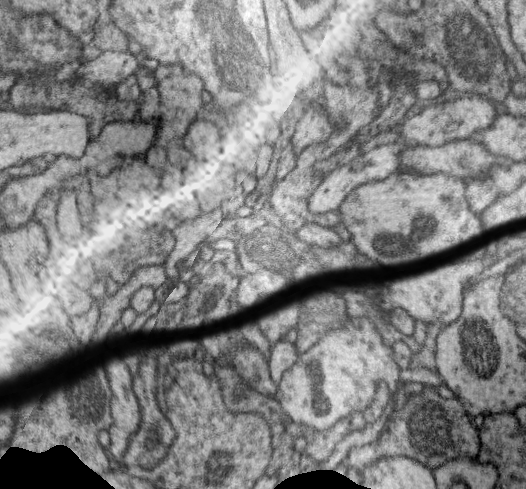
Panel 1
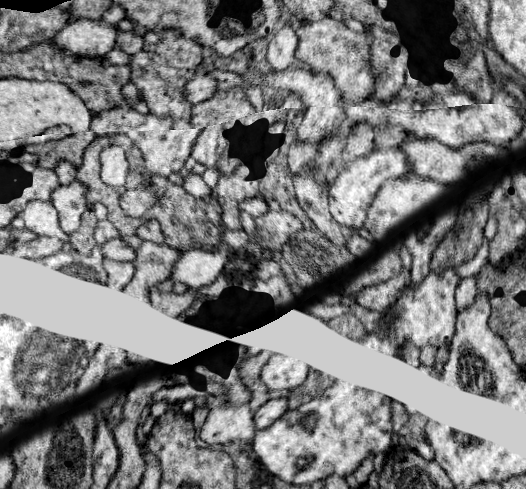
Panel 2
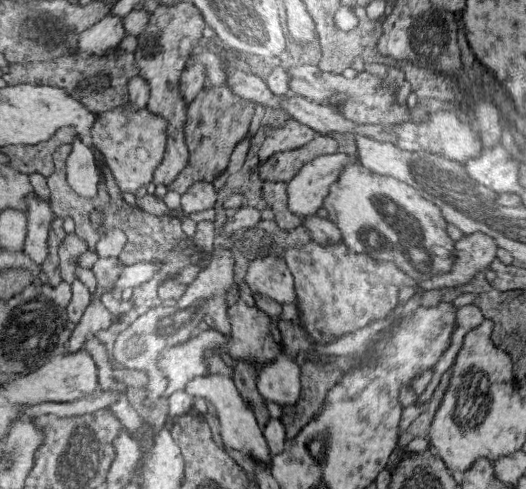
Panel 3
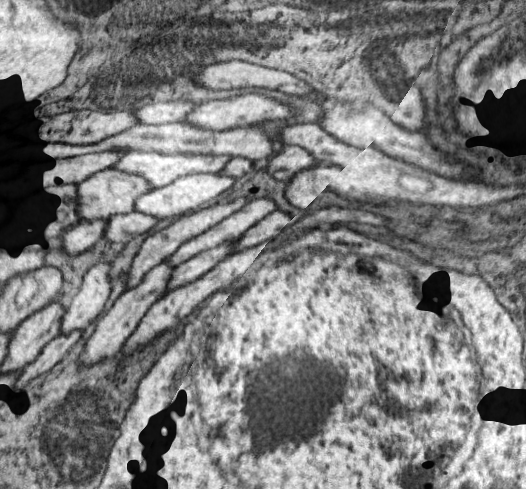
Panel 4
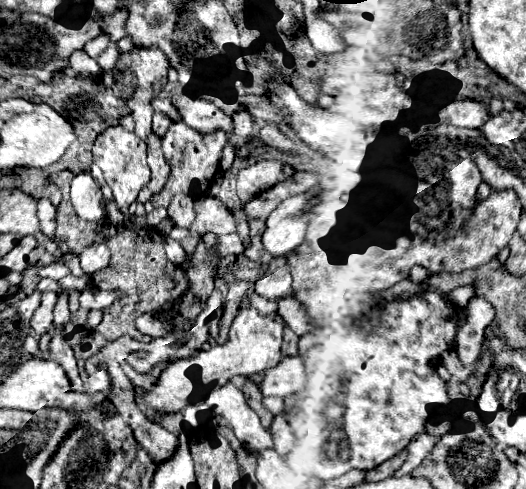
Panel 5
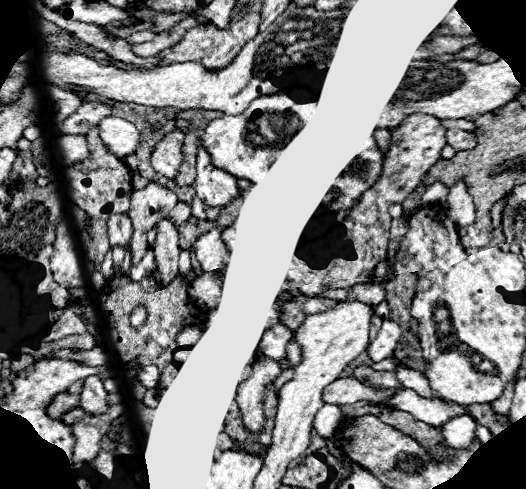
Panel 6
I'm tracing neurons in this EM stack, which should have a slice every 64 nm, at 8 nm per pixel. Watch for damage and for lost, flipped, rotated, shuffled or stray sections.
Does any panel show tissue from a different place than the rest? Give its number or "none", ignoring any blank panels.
4

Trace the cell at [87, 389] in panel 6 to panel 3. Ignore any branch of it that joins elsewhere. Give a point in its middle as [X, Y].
[39, 218]

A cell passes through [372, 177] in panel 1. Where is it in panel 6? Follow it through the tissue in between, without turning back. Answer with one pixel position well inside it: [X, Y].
[216, 187]

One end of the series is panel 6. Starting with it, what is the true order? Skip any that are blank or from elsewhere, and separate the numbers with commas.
6, 5, 3, 2, 1

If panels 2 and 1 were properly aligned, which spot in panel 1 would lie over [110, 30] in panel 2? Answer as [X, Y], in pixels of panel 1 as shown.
[129, 63]

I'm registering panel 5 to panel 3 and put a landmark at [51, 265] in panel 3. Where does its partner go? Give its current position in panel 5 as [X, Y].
[29, 275]

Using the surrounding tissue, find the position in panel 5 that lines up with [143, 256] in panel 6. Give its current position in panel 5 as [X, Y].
[186, 248]

